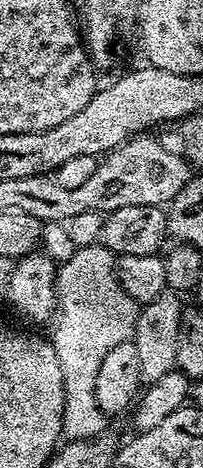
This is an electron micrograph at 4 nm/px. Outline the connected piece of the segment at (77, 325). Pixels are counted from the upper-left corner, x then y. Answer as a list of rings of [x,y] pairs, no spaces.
[[[102,245],[80,247],[72,250],[67,264],[57,271],[57,307],[61,314],[59,332],[53,335],[55,352],[61,361],[61,377],[65,385],[65,427],[75,437],[95,437],[105,422],[105,416],[97,405],[95,386],[97,385],[97,369],[101,369],[101,361],[105,361],[105,353],[116,345],[128,342],[135,334],[137,304],[121,289],[115,277],[116,256]]]

